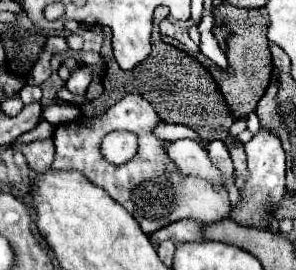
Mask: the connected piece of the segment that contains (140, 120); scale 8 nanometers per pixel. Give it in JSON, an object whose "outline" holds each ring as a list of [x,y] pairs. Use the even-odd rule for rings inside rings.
{"outline":[[[126,95],[114,107],[110,107],[100,117],[76,117],[70,123],[62,123],[54,129],[54,161],[52,169],[78,171],[90,183],[102,187],[116,203],[120,203],[126,211],[136,217],[140,229],[146,235],[178,221],[178,219],[196,219],[202,223],[214,223],[230,215],[230,201],[224,189],[214,189],[210,183],[202,183],[202,179],[194,177],[178,177],[168,173],[166,155],[162,155],[162,139],[152,133],[152,127],[158,123],[158,115],[154,115],[154,107],[146,103],[140,95]],[[126,129],[138,135],[138,153],[132,161],[124,165],[110,165],[100,153],[100,141],[106,133]]]}

